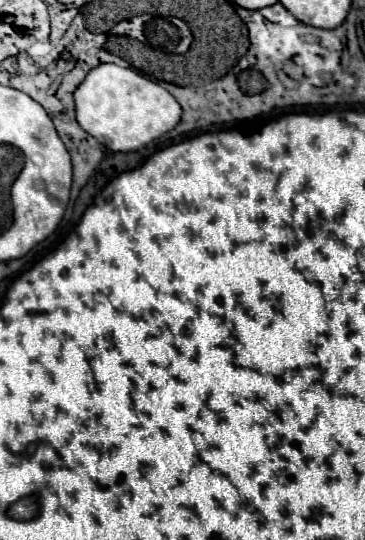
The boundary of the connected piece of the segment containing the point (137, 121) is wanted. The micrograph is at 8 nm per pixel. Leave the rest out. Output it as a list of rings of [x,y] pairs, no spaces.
[[[100,64],[92,68],[74,92],[78,124],[112,152],[134,152],[148,142],[172,130],[182,108],[176,98],[138,70],[122,68],[118,64]]]

